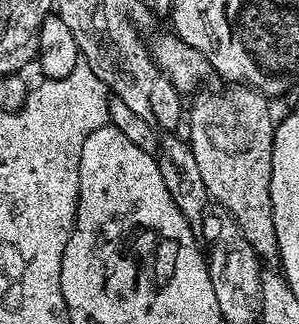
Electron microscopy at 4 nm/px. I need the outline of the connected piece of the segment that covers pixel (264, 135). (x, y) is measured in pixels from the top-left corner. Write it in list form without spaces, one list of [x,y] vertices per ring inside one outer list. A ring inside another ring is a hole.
[[[231,86],[228,92],[205,92],[189,104],[189,143],[208,197],[225,209],[249,238],[249,246],[264,261],[278,257],[277,234],[273,226],[273,206],[269,180],[273,170],[273,138],[276,121],[271,120],[268,97],[254,88]]]

